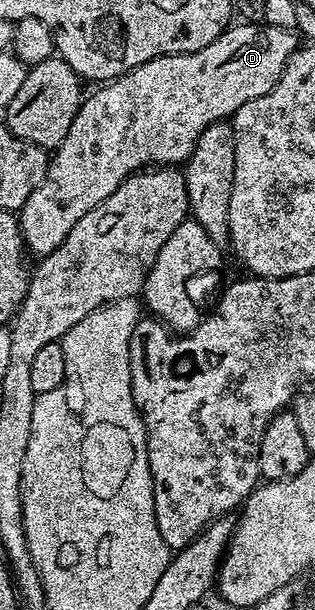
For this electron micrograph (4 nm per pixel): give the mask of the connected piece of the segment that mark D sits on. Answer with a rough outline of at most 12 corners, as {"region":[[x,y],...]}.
{"region":[[236,23],[85,96],[18,211],[53,253],[128,177],[269,93],[291,29]]}

